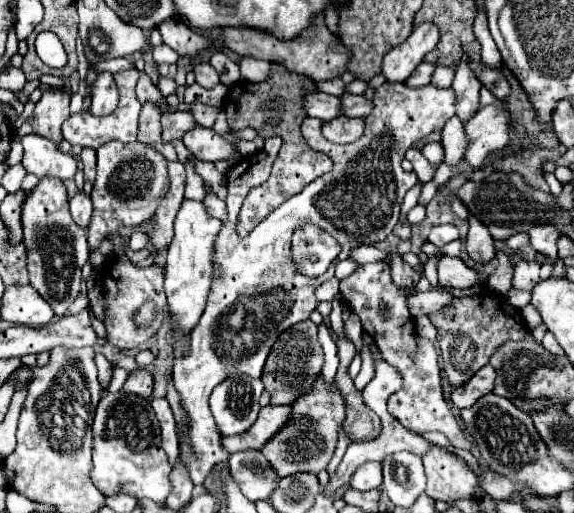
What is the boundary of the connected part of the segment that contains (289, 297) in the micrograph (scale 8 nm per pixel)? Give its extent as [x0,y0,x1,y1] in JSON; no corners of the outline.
[173,83,455,485]

